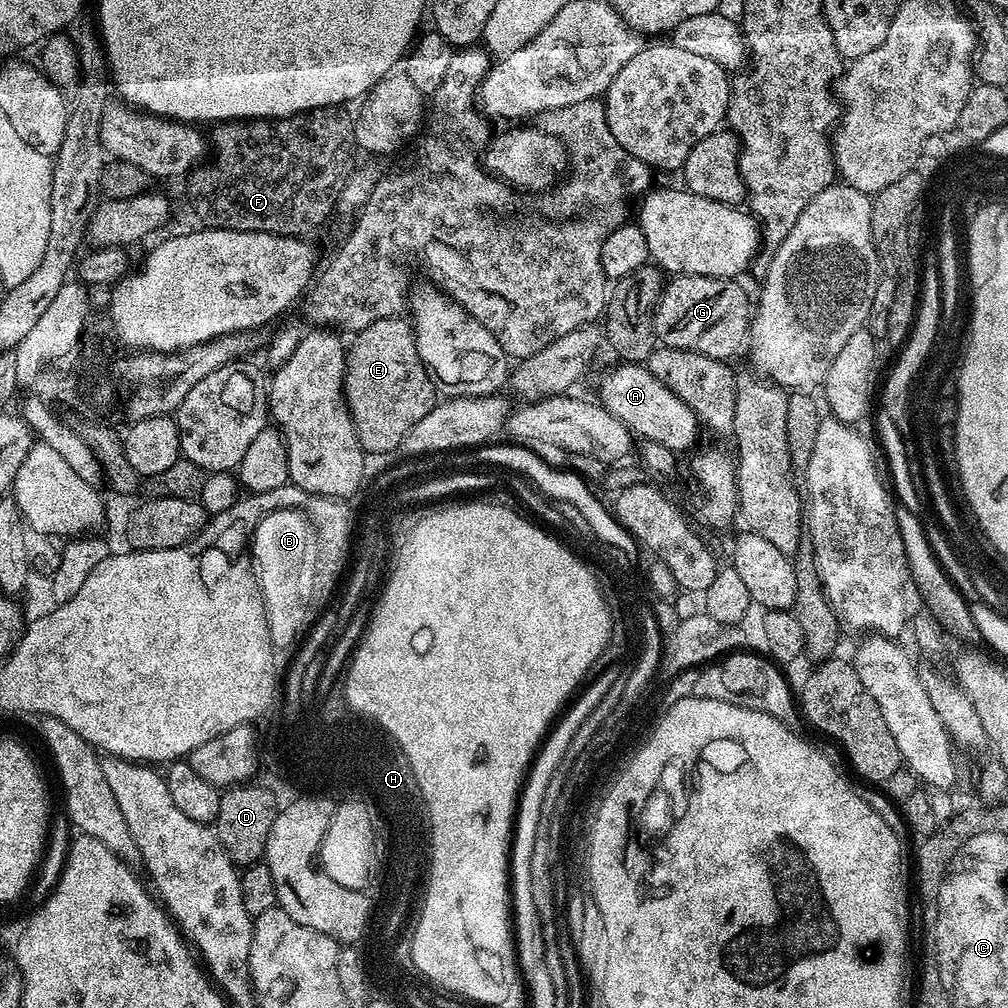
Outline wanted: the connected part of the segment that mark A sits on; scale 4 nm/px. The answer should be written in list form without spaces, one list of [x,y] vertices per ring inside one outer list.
[[[620,362],[617,365],[617,368],[610,369],[600,380],[599,403],[610,410],[614,418],[625,424],[633,437],[660,442],[677,454],[683,454],[687,448],[695,449],[702,425],[694,410],[690,410],[690,406],[686,406],[686,402],[682,402],[674,390],[662,386],[662,382],[658,382],[658,378],[654,378],[654,374],[650,374],[643,363]]]

